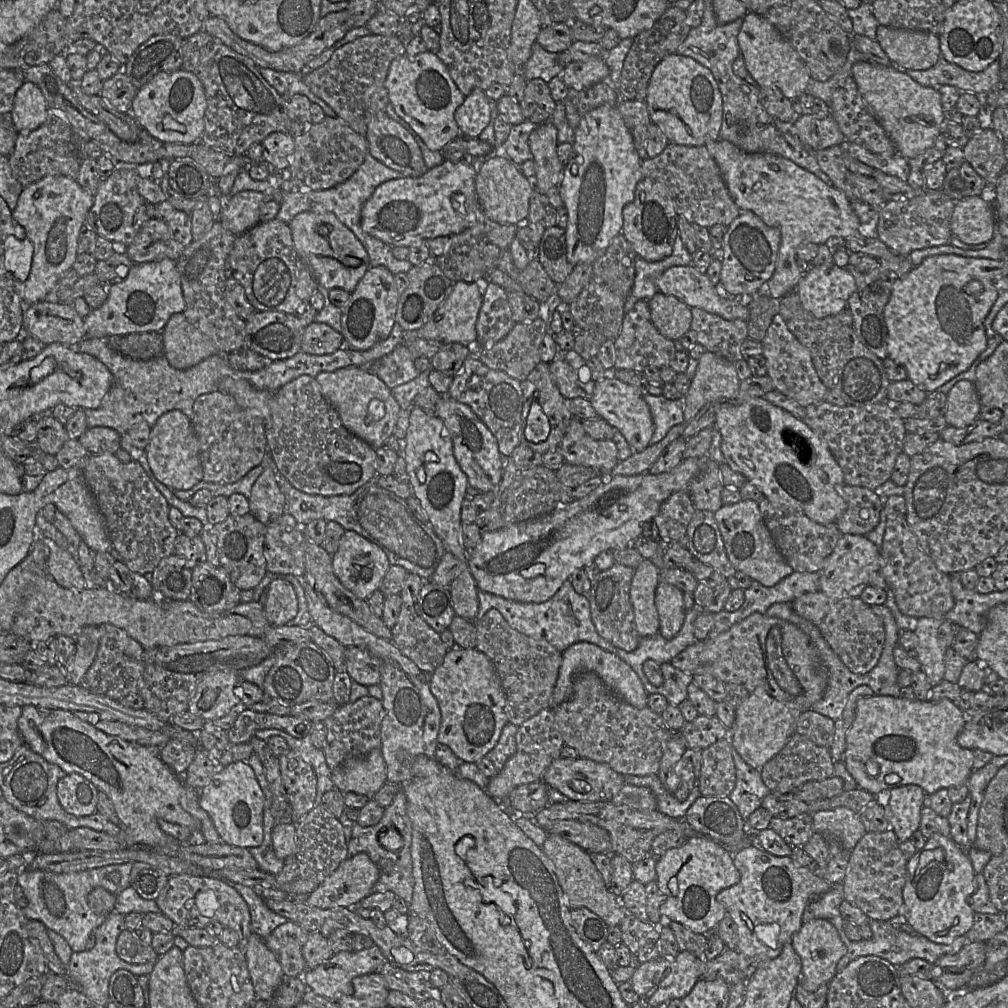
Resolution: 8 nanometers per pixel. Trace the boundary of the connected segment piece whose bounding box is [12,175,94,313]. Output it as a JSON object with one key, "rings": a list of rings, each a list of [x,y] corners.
{"rings":[[[50,175],[40,181],[30,184],[23,189],[19,196],[17,206],[12,212],[14,220],[21,225],[26,236],[33,243],[34,254],[32,267],[27,280],[20,284],[16,283],[17,290],[23,301],[23,311],[32,305],[42,302],[60,279],[72,266],[78,255],[77,244],[80,230],[86,225],[87,215],[94,203],[94,196],[83,189],[79,183],[66,176]]]}

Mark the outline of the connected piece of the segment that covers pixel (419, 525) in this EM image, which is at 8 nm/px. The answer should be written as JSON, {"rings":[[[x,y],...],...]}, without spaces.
{"rings":[[[277,469],[275,474],[278,476],[280,489],[286,497],[286,512],[291,514],[303,527],[311,521],[318,519],[337,522],[345,531],[354,531],[370,542],[380,546],[387,554],[391,565],[402,566],[409,573],[420,576],[424,581],[429,581],[441,558],[447,552],[444,542],[437,536],[432,527],[418,518],[418,514],[408,505],[405,499],[379,487],[376,483],[376,478],[359,487],[351,495],[322,496],[307,494],[298,490]]]}

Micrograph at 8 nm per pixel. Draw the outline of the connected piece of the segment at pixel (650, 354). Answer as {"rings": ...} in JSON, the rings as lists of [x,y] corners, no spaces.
{"rings":[[[637,301],[633,308],[625,313],[619,335],[614,340],[614,369],[629,369],[643,372],[647,366],[667,367],[676,354],[674,341],[663,336],[653,325],[649,302]]]}

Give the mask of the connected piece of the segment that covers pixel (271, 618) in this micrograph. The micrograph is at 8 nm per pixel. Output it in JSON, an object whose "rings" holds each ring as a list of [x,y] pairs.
{"rings":[[[285,579],[273,580],[267,587],[264,610],[270,625],[290,624],[298,612],[298,600],[293,585]]]}

